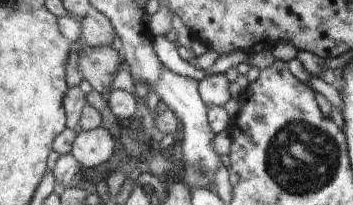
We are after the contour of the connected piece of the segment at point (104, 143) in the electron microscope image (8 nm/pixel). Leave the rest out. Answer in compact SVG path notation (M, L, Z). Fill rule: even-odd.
M99 126L97 129L78 134L70 153L80 166L94 169L113 157L114 144L112 135Z

